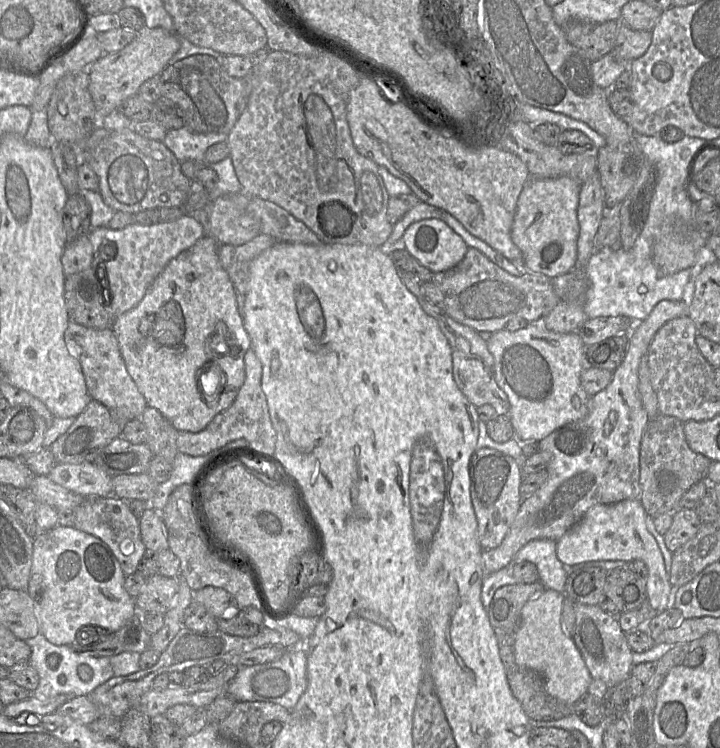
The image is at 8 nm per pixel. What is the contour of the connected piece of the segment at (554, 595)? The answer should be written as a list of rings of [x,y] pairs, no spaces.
[[[546,589],[526,602],[522,608],[521,623],[515,638],[514,657],[519,666],[530,669],[542,677],[549,695],[574,705],[588,692],[593,679],[573,638],[562,628],[564,598],[563,593]]]

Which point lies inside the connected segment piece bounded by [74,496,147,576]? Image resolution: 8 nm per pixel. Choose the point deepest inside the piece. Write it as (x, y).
(110, 519)

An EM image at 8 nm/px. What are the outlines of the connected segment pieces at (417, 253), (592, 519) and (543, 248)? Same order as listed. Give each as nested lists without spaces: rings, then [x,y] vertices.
[[[425,219],[406,229],[403,248],[422,266],[436,274],[457,266],[464,259],[469,247],[442,220]]]
[[[623,500],[613,504],[592,506],[562,538],[557,541],[557,557],[573,567],[593,561],[644,561],[649,569],[647,601],[658,612],[668,609],[672,590],[661,550],[645,524],[646,512],[640,500]]]
[[[570,177],[533,178],[519,195],[511,238],[521,250],[528,272],[551,279],[568,273],[577,259],[579,223],[577,209],[581,183]]]

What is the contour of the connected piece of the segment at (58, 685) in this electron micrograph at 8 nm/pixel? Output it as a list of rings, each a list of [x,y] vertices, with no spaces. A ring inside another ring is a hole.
[[[42,633],[25,640],[31,649],[30,665],[39,676],[37,688],[31,693],[37,698],[48,698],[57,695],[88,696],[97,687],[114,677],[109,657],[94,657],[77,651],[72,645],[57,646],[50,643]],[[58,655],[58,664],[55,668],[49,665],[49,657]]]

